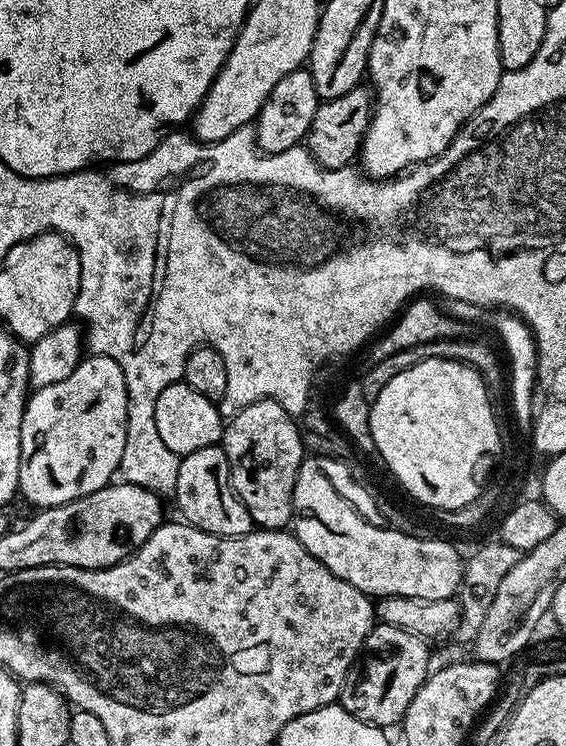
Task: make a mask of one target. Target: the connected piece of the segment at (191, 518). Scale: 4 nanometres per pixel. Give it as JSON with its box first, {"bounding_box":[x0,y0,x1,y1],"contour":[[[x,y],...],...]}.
{"bounding_box":[174,447,254,536],"contour":[[[223,447],[194,450],[179,461],[176,469],[174,501],[185,521],[215,536],[244,536],[254,525],[244,503],[236,497],[228,476],[228,459]]]}

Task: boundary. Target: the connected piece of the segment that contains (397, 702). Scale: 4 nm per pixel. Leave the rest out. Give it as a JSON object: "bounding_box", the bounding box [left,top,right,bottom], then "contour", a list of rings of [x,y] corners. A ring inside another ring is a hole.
{"bounding_box":[338,623,430,730],"contour":[[[377,623],[364,643],[369,660],[365,662],[357,680],[356,677],[350,678],[344,683],[338,701],[340,707],[354,714],[354,718],[373,724],[375,728],[388,730],[391,724],[399,725],[410,702],[414,702],[414,696],[430,674],[428,644],[425,637],[410,630],[398,630],[398,626]]]}

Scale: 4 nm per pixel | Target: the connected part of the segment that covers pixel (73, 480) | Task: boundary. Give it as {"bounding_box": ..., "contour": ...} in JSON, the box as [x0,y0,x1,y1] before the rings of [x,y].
{"bounding_box":[19,355,127,509],"contour":[[[89,355],[60,382],[35,389],[23,412],[19,495],[34,508],[42,509],[104,488],[119,471],[127,417],[125,375],[112,358]]]}

